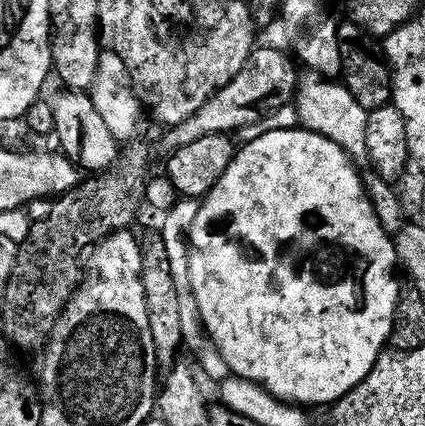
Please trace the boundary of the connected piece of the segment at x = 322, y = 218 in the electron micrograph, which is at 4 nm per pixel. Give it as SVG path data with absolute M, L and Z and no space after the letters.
M297 126L295 128L269 128L251 137L248 145L235 153L225 172L206 196L199 201L194 222L188 231L189 282L197 303L203 330L215 344L229 369L244 364L242 375L253 380L271 396L297 406L325 404L331 406L343 400L348 392L374 366L380 353L385 351L396 305L398 279L392 271L398 268L393 237L378 222L364 192L364 182L356 164L330 138Z

